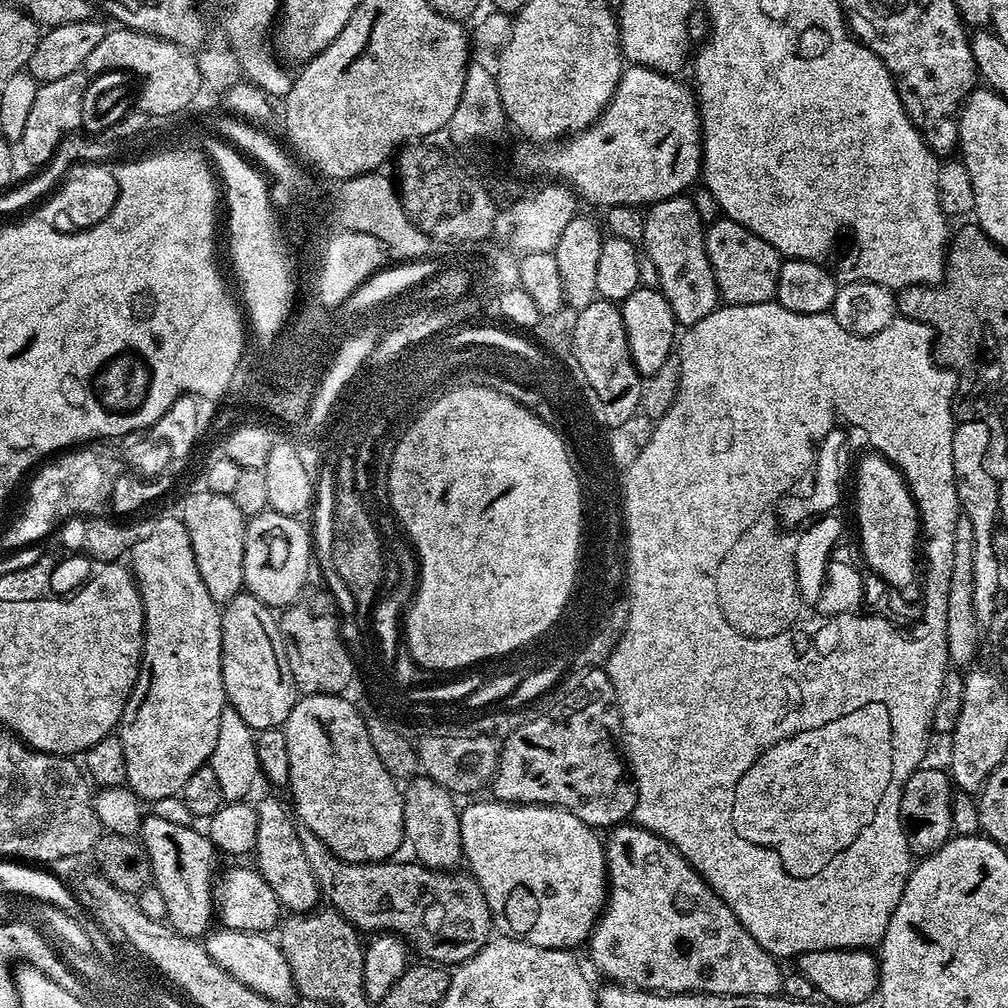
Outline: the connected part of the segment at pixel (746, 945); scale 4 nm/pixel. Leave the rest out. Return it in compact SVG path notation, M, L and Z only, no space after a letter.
M636 822L621 823L613 827L606 836L606 855L608 857L608 895L604 911L592 930L587 941L586 949L592 955L592 964L605 976L605 981L615 982L620 986L627 986L642 992L655 992L665 996L780 996L784 988L784 976L780 973L777 957L770 955L767 950L748 933L746 926L738 922L734 910L724 904L724 899L715 892L693 868L681 852L670 841L663 840L657 832L648 828L641 828Z

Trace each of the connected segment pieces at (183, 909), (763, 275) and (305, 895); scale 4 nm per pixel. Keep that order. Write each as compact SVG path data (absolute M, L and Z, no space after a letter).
M152 814L144 821L142 841L152 860L154 888L160 891L160 896L164 899L164 908L168 911L167 923L181 936L200 938L200 935L203 937L213 927L212 871L216 868L218 850L203 831L196 831L195 827L174 826L174 822L166 822Z
M727 218L719 219L712 225L707 225L704 236L705 250L708 251L710 266L718 282L721 301L734 308L773 303L785 257L778 250L774 250L770 242L746 230L746 226Z
M272 796L266 797L262 802L259 801L256 809L258 842L254 853L254 861L256 860L254 864L279 898L281 909L292 914L308 914L319 905L316 903L321 903L322 895L319 884L311 872L310 863L306 860L301 829L293 813L289 809L288 812Z

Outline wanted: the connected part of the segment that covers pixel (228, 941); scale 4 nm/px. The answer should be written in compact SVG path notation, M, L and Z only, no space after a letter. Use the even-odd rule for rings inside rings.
M213 931L207 937L208 944L206 943L208 957L216 965L229 972L234 978L238 978L240 984L250 986L250 990L254 990L266 998L277 1000L282 1006L287 1005L287 1000L291 996L297 995L292 971L286 962L283 950L280 949L280 945L275 939L258 933L221 931Z

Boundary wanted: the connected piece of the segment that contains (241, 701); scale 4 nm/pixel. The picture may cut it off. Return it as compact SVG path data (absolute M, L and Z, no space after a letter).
M247 594L235 596L222 612L224 618L224 689L228 695L229 705L256 734L269 732L272 728L283 729L290 714L298 703L298 693L294 674L290 670L288 645L280 632L277 613L267 608L262 601Z

